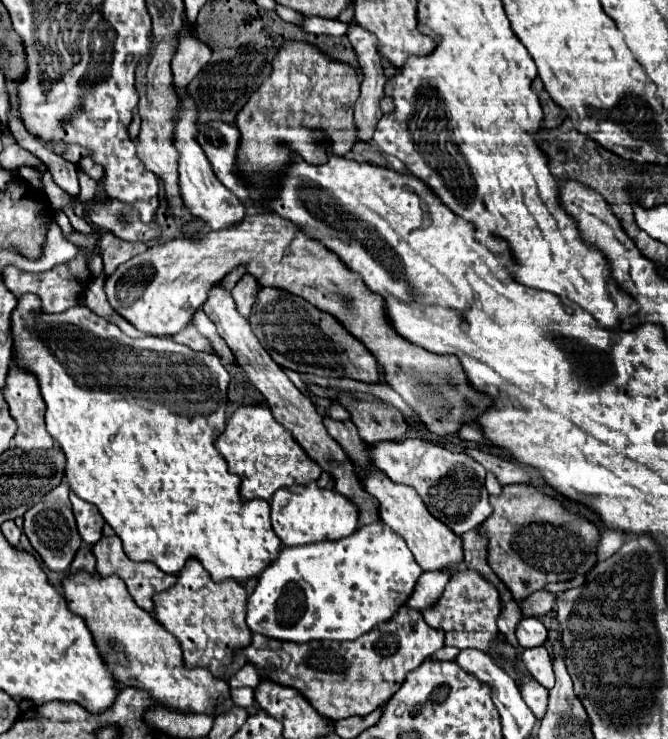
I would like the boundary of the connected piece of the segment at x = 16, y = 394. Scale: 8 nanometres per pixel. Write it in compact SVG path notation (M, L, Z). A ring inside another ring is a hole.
M14 365L6 375L6 385L2 395L10 407L10 415L18 423L14 445L18 449L30 451L36 447L54 447L52 437L44 427L44 401L40 401L40 389L36 389L36 379L28 373L20 373Z

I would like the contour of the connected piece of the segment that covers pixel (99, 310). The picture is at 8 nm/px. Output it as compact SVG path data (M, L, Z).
M104 275L96 277L88 287L86 287L86 307L90 307L92 311L96 311L96 315L112 321L114 325L118 325L126 335L130 337L142 337L146 333L140 333L134 329L134 325L130 325L122 315L118 315L110 305L108 305L108 299L106 299L106 293L104 293Z

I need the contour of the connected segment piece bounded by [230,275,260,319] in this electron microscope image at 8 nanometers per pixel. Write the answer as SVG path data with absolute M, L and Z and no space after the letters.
M244 275L244 277L234 285L234 289L230 291L230 293L232 293L232 299L234 299L234 303L236 303L236 309L240 311L240 315L242 315L244 319L250 317L250 309L252 309L254 301L256 301L258 287L260 287L260 285L258 285L258 281L256 281L252 275Z

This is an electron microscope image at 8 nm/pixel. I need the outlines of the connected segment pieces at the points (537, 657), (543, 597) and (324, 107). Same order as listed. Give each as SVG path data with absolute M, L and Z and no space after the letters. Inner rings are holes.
M532 647L532 649L524 649L520 659L524 661L524 667L528 669L528 673L532 677L536 677L536 681L544 683L546 689L550 689L554 685L554 671L552 671L552 657L548 653L546 647Z
M536 591L528 595L524 601L520 601L522 617L544 617L546 613L555 608L556 594L548 591Z
M284 41L272 61L272 73L252 93L248 103L236 115L236 127L240 129L240 153L238 171L252 187L252 199L268 197L268 189L280 171L280 165L288 161L288 151L276 143L288 141L296 153L308 163L324 163L324 145L316 139L312 129L326 131L336 155L346 155L358 137L354 123L354 103L360 95L362 75L348 63L330 59L312 43Z

